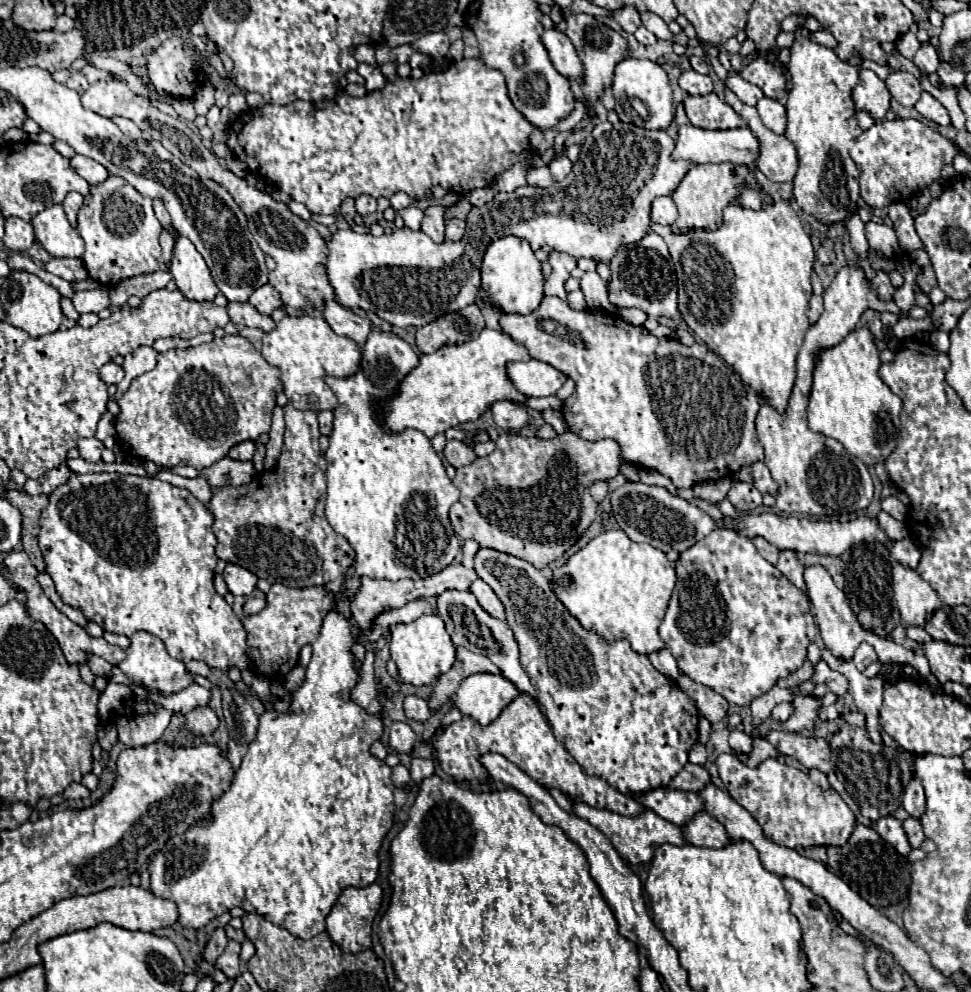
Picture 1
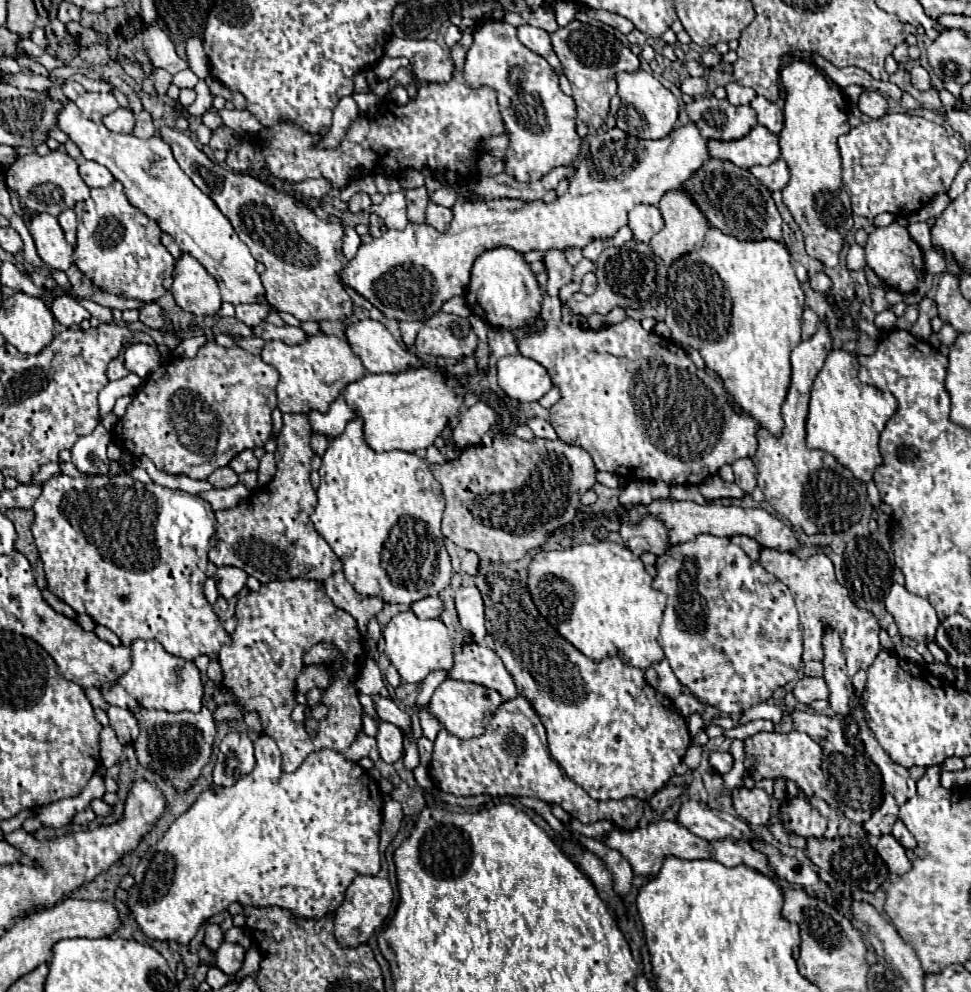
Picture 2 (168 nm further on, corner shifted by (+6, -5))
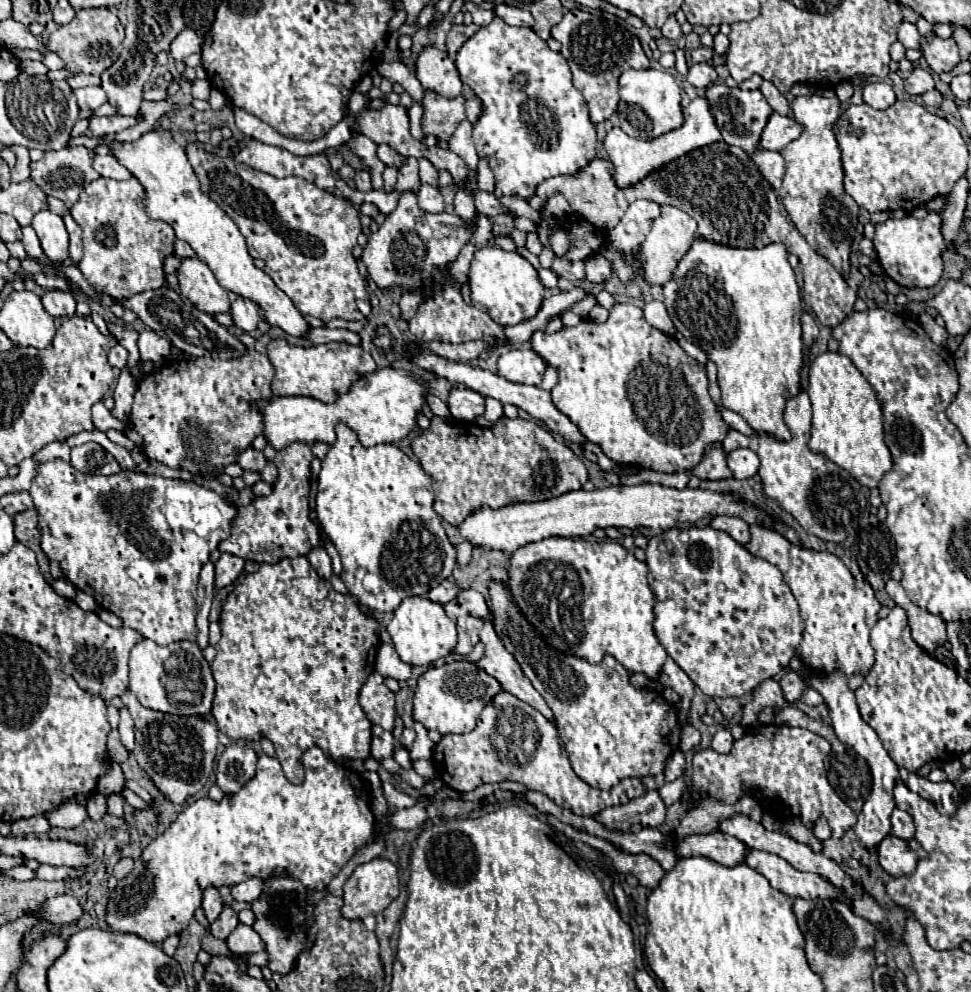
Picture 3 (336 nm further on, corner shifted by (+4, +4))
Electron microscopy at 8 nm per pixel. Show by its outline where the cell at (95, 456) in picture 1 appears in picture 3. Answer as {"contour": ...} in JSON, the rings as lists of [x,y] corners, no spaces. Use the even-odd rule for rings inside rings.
{"contour":[[[96,442],[72,448],[72,462],[76,470],[92,476],[112,476],[120,472],[116,458]]]}

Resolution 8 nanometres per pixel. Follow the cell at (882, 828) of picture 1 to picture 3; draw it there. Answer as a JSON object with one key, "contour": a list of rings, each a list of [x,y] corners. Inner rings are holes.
{"contour":[[[886,836],[878,846],[878,862],[890,876],[906,876],[916,870],[918,856],[908,848],[906,840],[896,836]]]}

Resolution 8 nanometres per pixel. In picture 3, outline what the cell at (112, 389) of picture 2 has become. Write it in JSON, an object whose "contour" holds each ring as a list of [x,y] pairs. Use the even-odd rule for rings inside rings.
{"contour":[[[98,402],[94,408],[92,408],[92,424],[94,424],[94,430],[100,430],[100,432],[106,432],[110,428],[120,428],[124,426],[124,422],[116,420],[104,406],[104,402]]]}

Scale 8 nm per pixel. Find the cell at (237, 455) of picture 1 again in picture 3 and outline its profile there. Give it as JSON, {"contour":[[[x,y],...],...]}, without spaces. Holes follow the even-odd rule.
{"contour":[[[252,446],[246,448],[240,458],[238,458],[238,464],[244,468],[244,470],[250,470],[250,472],[262,472],[264,466],[266,466],[266,458],[260,450],[254,450]]]}

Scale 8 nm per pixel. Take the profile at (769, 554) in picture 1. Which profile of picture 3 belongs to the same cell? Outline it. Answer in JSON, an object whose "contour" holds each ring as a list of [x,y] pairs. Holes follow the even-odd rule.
{"contour":[[[716,516],[716,520],[712,520],[710,526],[730,534],[740,544],[746,544],[750,540],[748,524],[742,518],[738,518],[738,516]]]}

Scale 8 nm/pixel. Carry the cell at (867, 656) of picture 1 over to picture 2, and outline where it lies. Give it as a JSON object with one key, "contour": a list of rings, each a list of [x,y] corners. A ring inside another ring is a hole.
{"contour":[[[762,549],[760,551],[760,565],[772,573],[778,581],[782,581],[790,593],[794,595],[798,613],[800,613],[800,623],[804,631],[804,661],[818,659],[822,661],[824,653],[820,647],[820,637],[824,633],[824,627],[830,625],[834,627],[844,643],[844,655],[848,663],[848,675],[856,675],[860,669],[868,669],[874,663],[874,657],[880,653],[880,643],[878,643],[878,621],[872,613],[858,609],[850,595],[848,589],[842,587],[836,577],[834,577],[834,565],[826,555],[812,555],[806,561],[798,559],[794,553],[788,551],[776,551],[776,549]]]}

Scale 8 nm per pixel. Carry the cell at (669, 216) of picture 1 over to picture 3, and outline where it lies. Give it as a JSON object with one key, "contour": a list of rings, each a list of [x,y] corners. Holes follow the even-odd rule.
{"contour":[[[634,200],[634,202],[628,206],[626,214],[622,216],[622,220],[618,222],[618,226],[608,232],[610,244],[612,244],[616,250],[620,250],[620,252],[636,252],[636,250],[640,248],[640,244],[644,242],[644,238],[648,236],[652,222],[654,222],[658,216],[660,216],[660,206],[658,206],[656,202],[650,202],[650,200]]]}

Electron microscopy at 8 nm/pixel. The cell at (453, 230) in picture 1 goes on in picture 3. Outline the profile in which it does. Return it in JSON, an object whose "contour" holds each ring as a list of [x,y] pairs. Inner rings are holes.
{"contour":[[[422,184],[418,190],[418,206],[426,212],[442,212],[444,200],[442,200],[440,190],[430,184]]]}

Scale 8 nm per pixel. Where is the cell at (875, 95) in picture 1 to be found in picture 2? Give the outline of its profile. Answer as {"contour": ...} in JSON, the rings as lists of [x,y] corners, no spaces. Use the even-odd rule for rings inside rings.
{"contour":[[[864,91],[860,95],[860,101],[858,101],[858,107],[864,115],[868,115],[870,119],[880,119],[882,115],[886,115],[886,109],[888,109],[888,103],[886,99],[878,93],[878,91]]]}

